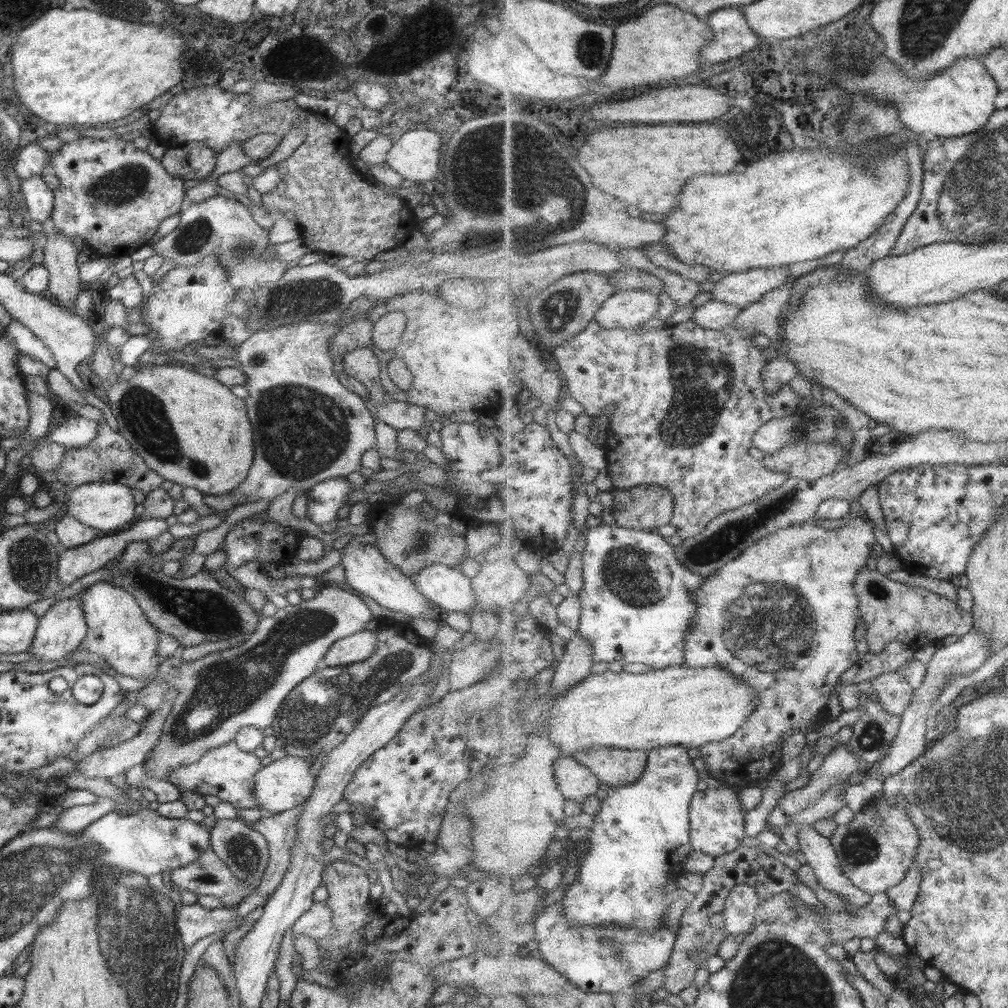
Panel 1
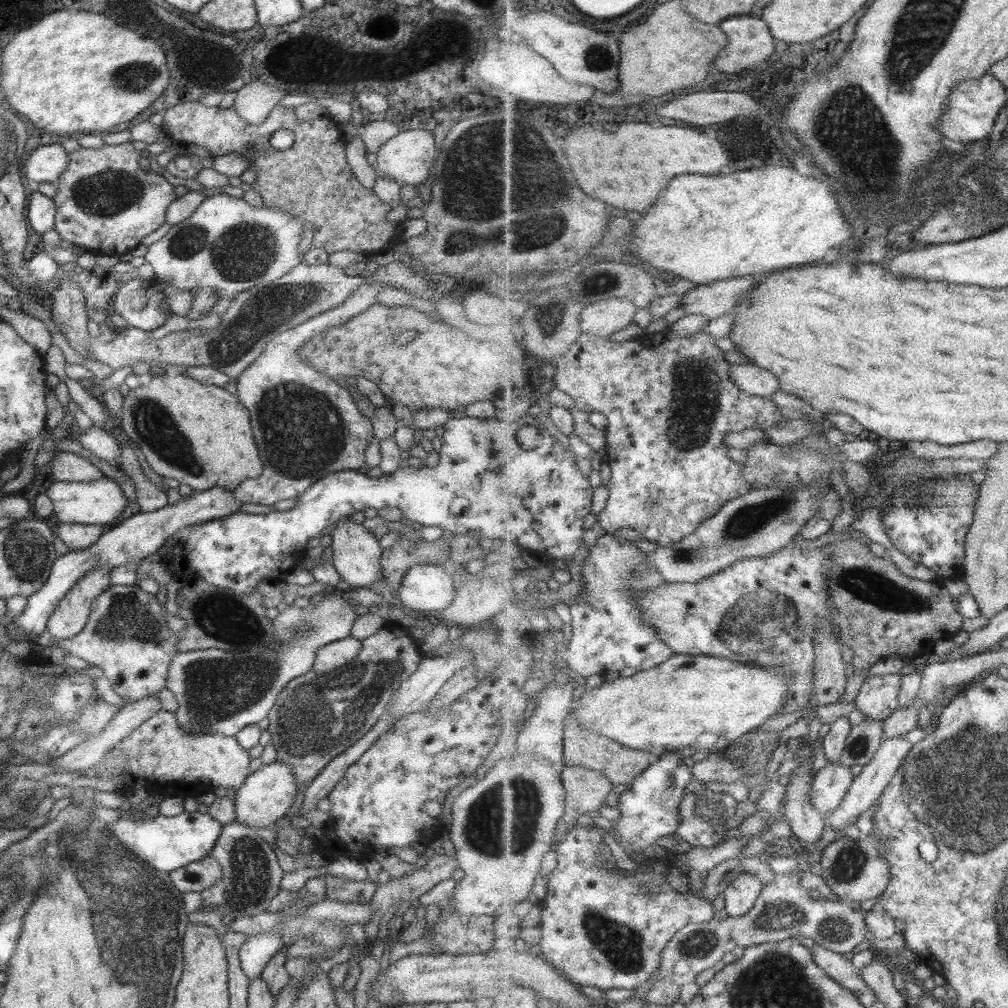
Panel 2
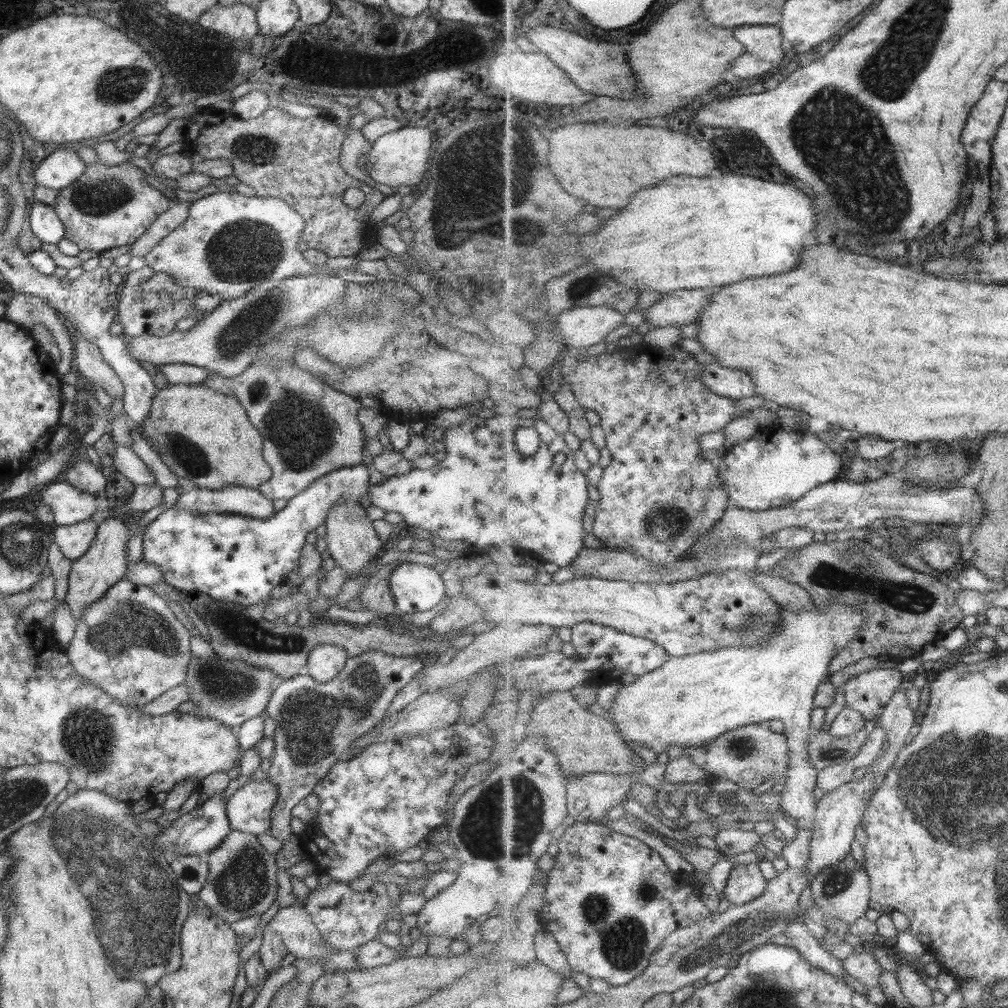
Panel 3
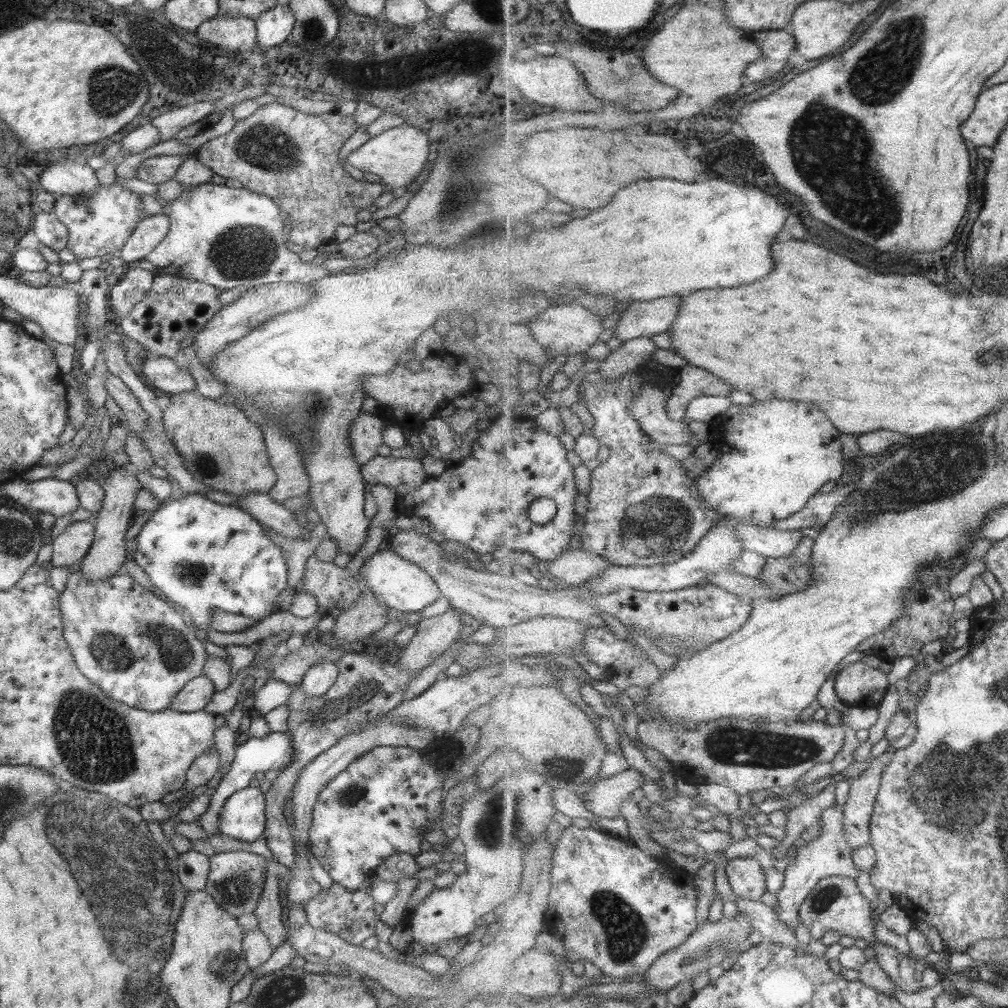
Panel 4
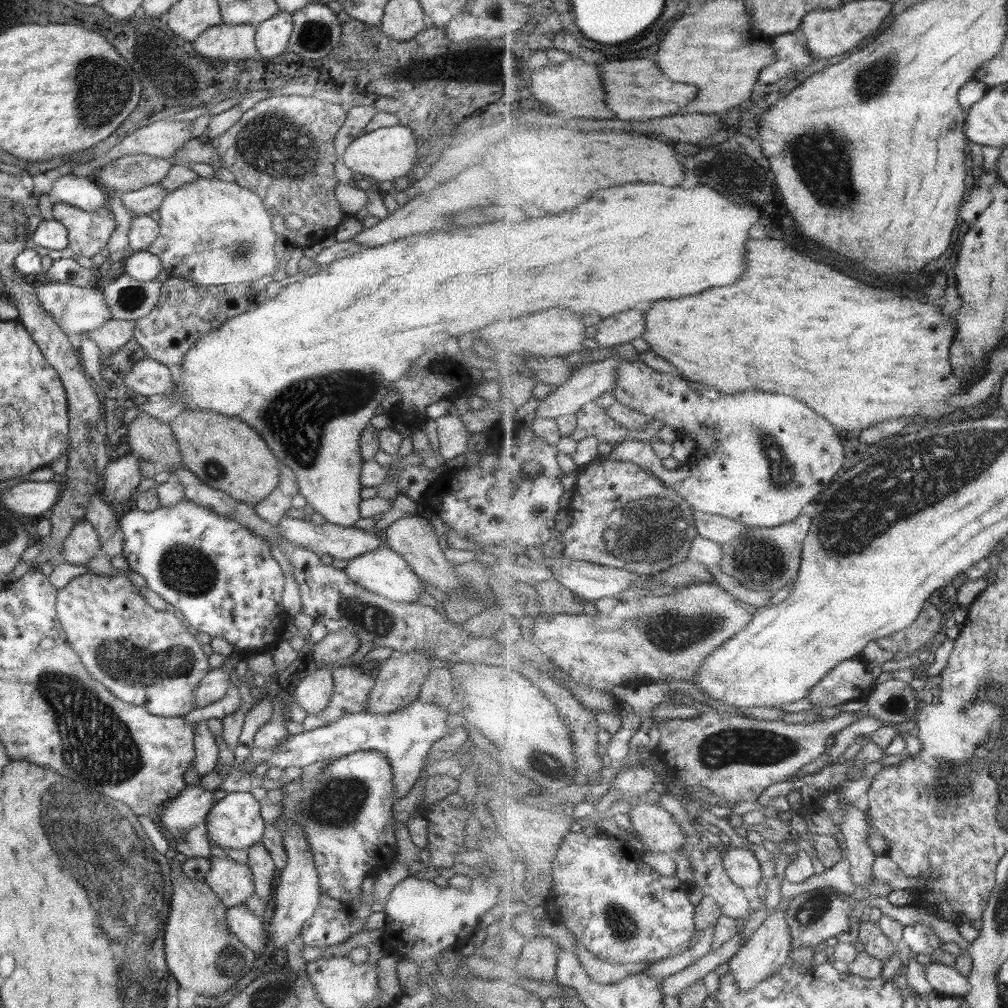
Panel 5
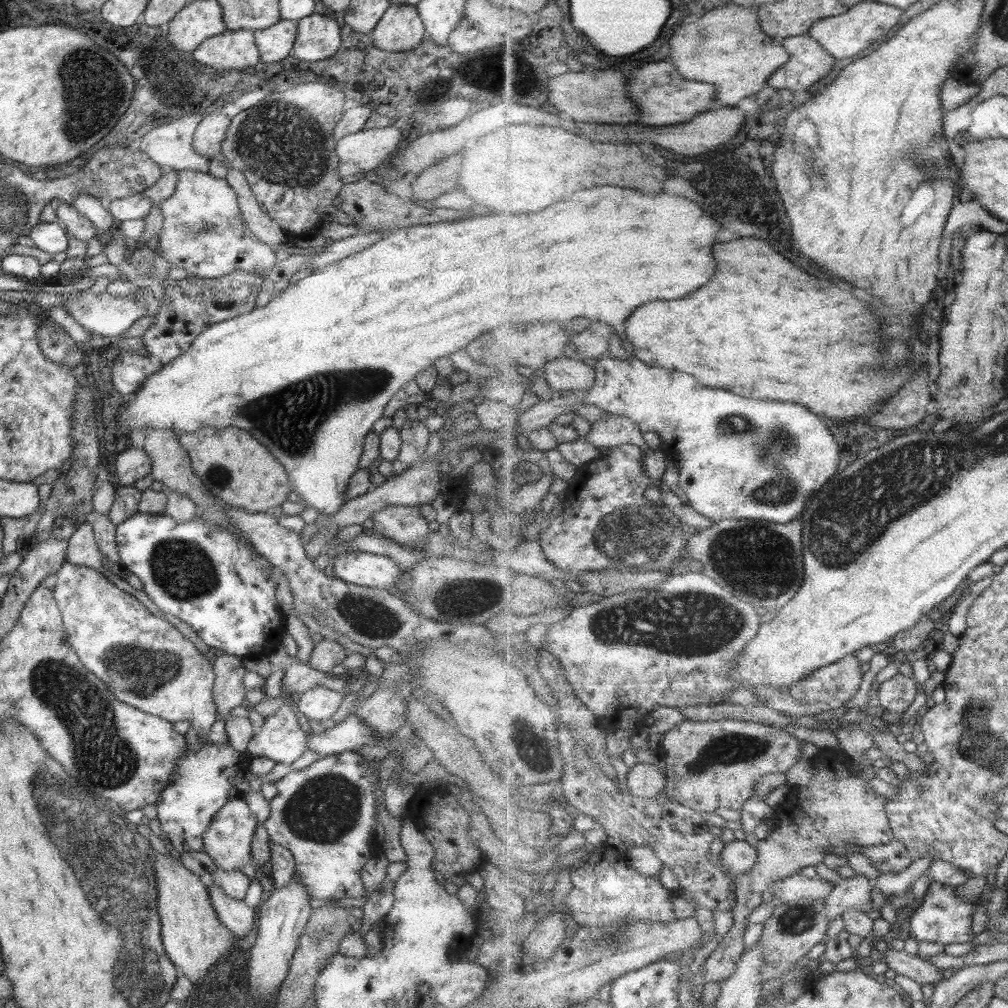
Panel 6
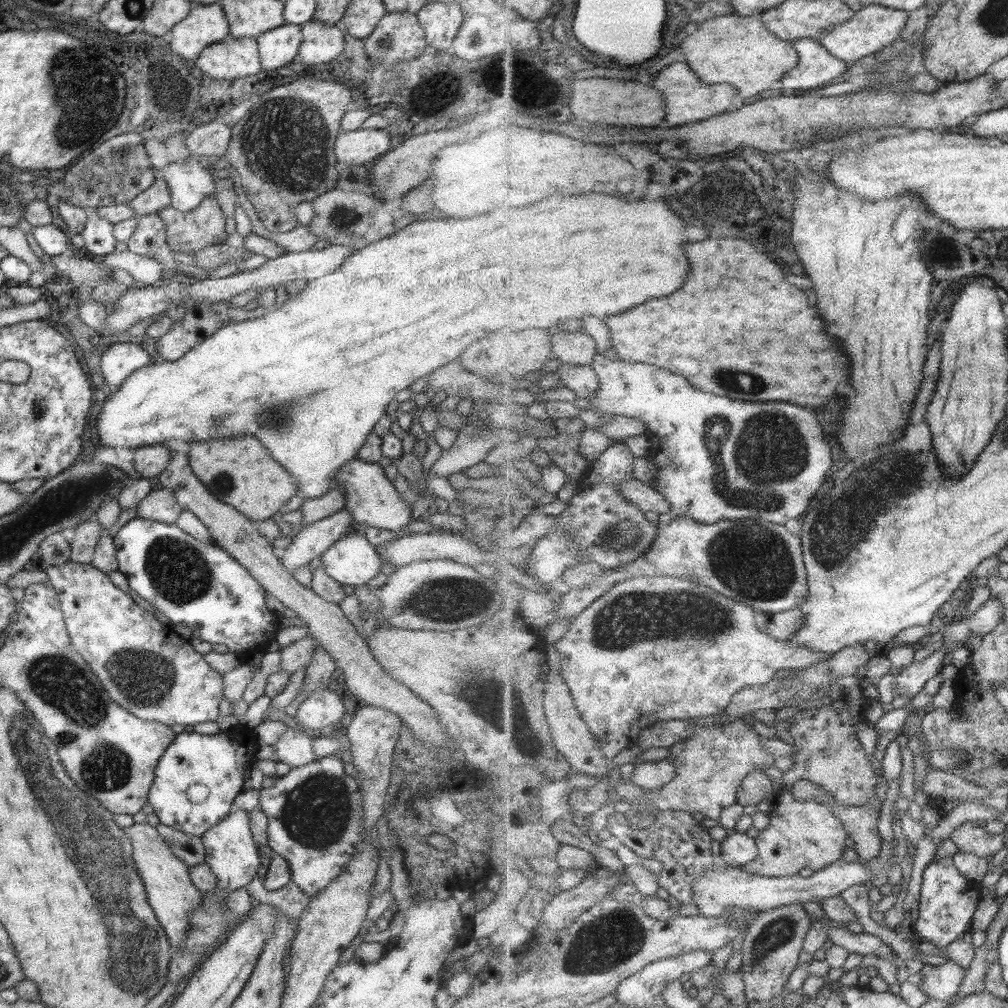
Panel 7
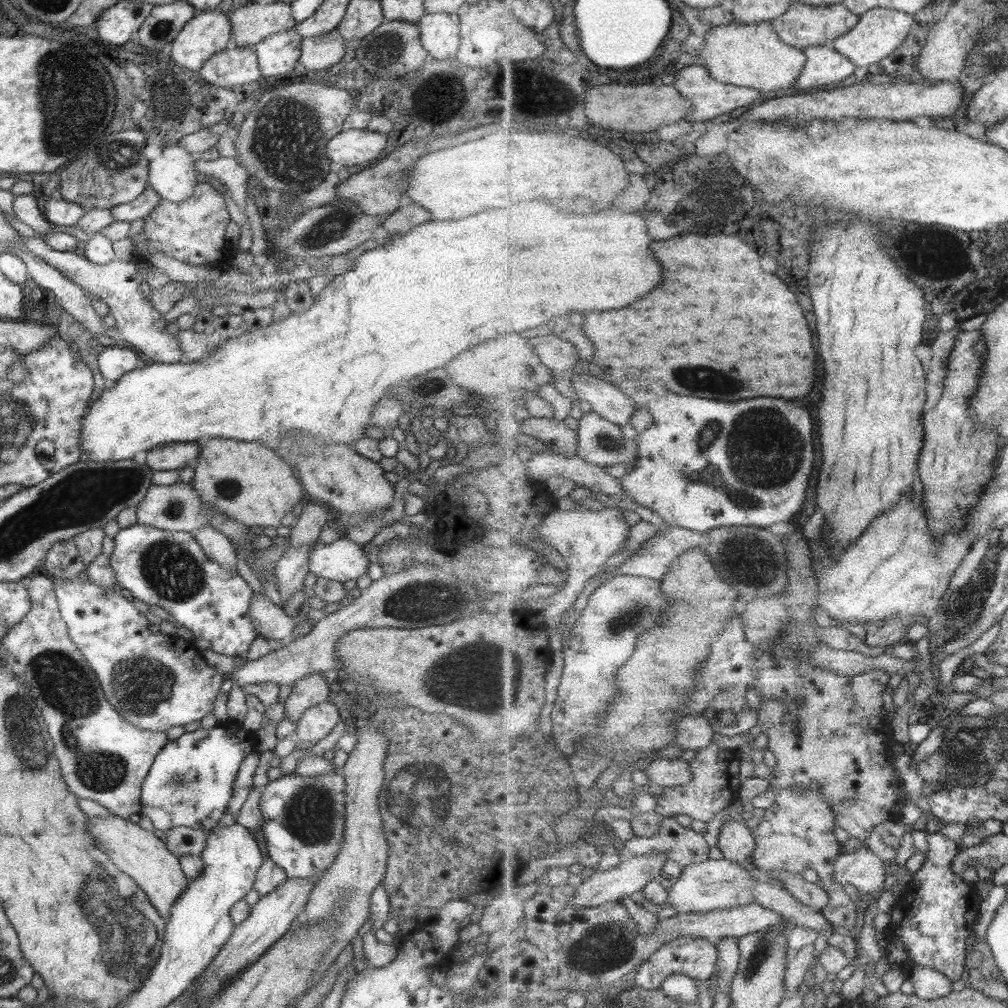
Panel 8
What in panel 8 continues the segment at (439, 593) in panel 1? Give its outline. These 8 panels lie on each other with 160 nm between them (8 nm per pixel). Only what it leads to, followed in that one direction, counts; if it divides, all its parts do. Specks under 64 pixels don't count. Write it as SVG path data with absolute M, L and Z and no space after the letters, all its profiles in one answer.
M338 539L329 544L317 544L309 550L308 572L318 578L340 583L366 574L368 560L359 545Z

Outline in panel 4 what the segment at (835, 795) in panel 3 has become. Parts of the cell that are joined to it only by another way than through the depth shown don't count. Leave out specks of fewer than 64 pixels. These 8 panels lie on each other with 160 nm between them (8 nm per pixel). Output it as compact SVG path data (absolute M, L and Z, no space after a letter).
M835 803L823 812L821 822L824 828L821 836L797 850L795 862L786 867L783 885L777 892L776 913L779 920L792 928L799 926L801 905L820 880L833 875L843 875L853 879L859 876L859 869L855 868L855 864L853 864L853 856L851 855L853 850L844 833L844 808Z

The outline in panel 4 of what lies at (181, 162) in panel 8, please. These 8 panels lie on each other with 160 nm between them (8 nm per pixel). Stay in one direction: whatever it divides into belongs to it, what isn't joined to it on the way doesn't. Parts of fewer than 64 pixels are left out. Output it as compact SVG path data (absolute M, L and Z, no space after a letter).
M211 182L184 188L169 205L167 220L169 230L142 259L157 269L157 274L169 274L196 278L220 291L239 285L256 287L279 282L312 283L330 275L321 265L313 267L297 257L297 250L289 246L286 239L287 223L279 217L280 208L269 197L242 188L216 185Z

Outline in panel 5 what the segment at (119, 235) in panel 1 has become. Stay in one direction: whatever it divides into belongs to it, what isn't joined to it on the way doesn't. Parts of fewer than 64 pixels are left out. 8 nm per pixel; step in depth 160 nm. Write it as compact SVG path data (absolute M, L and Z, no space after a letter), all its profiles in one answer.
M53 202L53 219L66 228L68 247L73 254L90 258L104 248L114 229L114 220L109 210L102 206L99 210L85 212L63 202Z

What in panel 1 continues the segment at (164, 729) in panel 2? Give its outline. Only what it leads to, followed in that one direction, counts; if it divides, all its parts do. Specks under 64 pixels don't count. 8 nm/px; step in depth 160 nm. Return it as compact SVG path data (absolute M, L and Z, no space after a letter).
M227 741L219 748L201 754L199 760L167 771L164 780L171 782L179 793L189 791L201 796L212 794L221 801L229 802L237 810L253 807L259 810L252 797L253 775L259 770L261 766L257 756L243 752L237 748L235 742Z

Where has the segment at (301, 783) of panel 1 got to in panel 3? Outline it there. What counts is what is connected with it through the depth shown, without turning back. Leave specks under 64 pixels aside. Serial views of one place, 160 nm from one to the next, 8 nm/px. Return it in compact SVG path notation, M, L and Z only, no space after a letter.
M249 780L226 800L226 817L230 830L247 834L268 833L270 812L274 806L274 784Z

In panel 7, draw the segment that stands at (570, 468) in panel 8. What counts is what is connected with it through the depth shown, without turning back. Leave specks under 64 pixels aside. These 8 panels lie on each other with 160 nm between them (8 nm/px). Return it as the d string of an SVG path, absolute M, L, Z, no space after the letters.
M633 479L625 482L621 486L621 495L641 511L652 511L657 514L672 513L671 503L667 501L667 497L663 497L659 491L653 489L653 486L641 480Z

